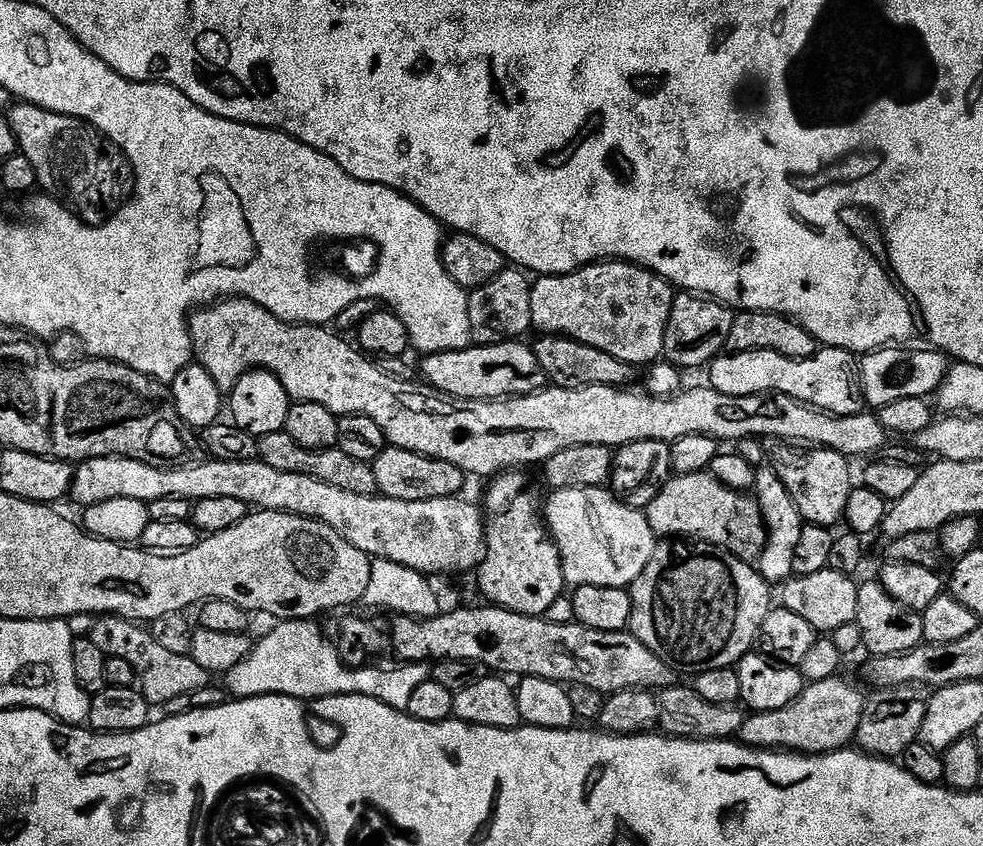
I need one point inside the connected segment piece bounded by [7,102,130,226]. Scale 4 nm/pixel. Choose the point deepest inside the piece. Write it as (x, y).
(96, 182)

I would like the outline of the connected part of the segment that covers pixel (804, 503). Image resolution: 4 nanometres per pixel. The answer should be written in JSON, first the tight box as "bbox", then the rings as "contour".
{"bbox":[774,447,854,530],"contour":[[[813,447],[809,456],[795,456],[788,452],[774,461],[778,478],[786,486],[790,498],[798,506],[805,522],[817,524],[829,530],[844,520],[844,511],[850,502],[854,487],[849,457],[838,454],[833,448]]]}

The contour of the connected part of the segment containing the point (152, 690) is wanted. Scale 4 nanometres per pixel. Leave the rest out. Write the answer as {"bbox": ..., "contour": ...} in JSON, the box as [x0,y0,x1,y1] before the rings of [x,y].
{"bbox":[91,615,210,706],"contour":[[[101,615],[93,622],[91,638],[98,650],[105,652],[108,657],[126,658],[130,666],[134,666],[134,674],[138,681],[140,692],[149,705],[162,706],[173,698],[182,698],[182,694],[190,694],[194,690],[209,687],[210,673],[202,670],[192,655],[183,656],[166,650],[159,642],[154,642],[151,631],[141,626],[137,621],[127,620],[125,616]]]}

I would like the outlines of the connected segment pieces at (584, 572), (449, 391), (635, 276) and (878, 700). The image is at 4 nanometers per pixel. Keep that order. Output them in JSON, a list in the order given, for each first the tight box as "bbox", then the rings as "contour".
[{"bbox":[542,487,658,588],"contour":[[[607,487],[555,490],[551,495],[543,501],[542,515],[560,552],[565,581],[577,588],[631,586],[646,570],[658,543],[647,515],[612,495]]]},{"bbox":[420,340,549,400],"contour":[[[505,340],[502,344],[469,346],[457,352],[430,352],[423,357],[420,372],[429,389],[463,400],[507,400],[538,392],[549,383],[535,351],[524,342]]]},{"bbox":[530,262,674,366],"contour":[[[597,262],[585,264],[576,272],[564,276],[540,276],[532,285],[530,314],[532,328],[540,334],[568,336],[579,344],[602,350],[623,364],[651,366],[663,357],[666,342],[666,322],[674,289],[657,272],[627,262]]]},{"bbox":[855,684,928,758],"contour":[[[915,684],[881,688],[871,693],[865,703],[862,722],[858,722],[855,743],[859,751],[881,758],[903,757],[906,746],[917,743],[922,730],[922,718],[926,718],[928,696]]]}]

